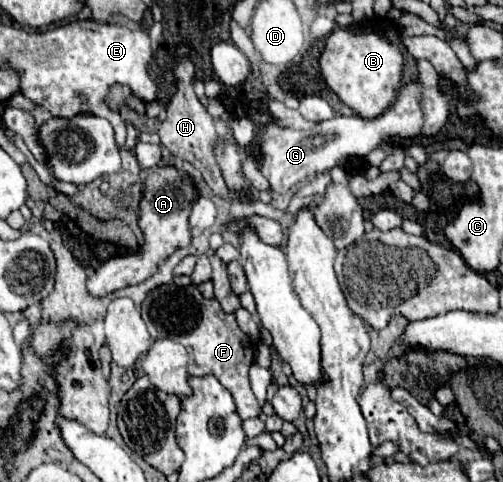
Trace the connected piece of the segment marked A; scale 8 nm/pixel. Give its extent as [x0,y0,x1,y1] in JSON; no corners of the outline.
[87,166,197,296]

